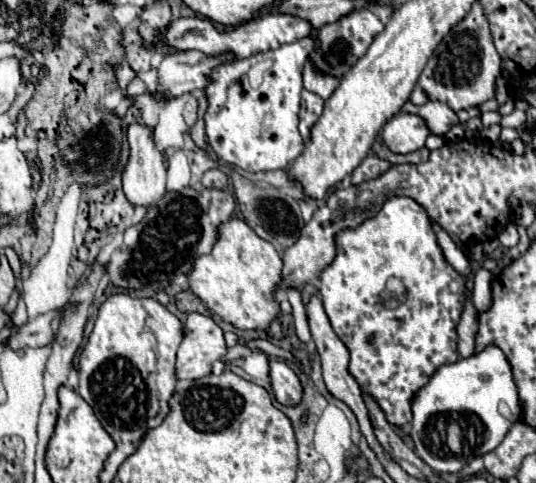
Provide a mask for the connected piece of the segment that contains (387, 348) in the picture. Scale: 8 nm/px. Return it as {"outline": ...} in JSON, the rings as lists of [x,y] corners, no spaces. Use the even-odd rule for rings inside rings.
{"outline":[[[410,197],[388,199],[378,215],[356,229],[340,231],[336,245],[336,259],[320,275],[320,297],[326,315],[350,351],[350,373],[356,377],[360,389],[378,401],[390,425],[404,427],[412,421],[410,405],[416,391],[428,383],[440,365],[460,359],[456,327],[466,301],[464,279],[444,259],[426,209]],[[390,279],[398,279],[404,285],[404,293],[390,291]]]}

